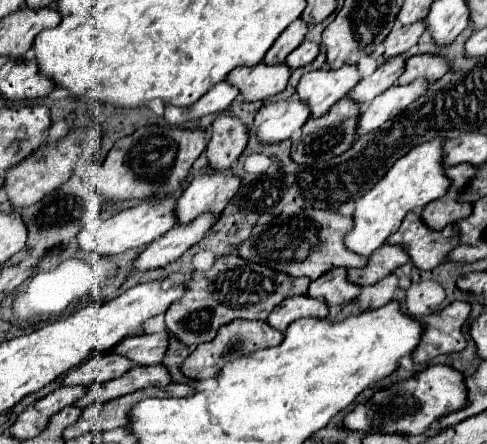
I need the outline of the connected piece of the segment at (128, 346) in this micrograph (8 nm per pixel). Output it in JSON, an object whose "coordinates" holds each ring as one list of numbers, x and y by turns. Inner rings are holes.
{"coordinates":[[167,332,159,334,141,334,127,340,121,340,113,352,127,356,135,366,153,366,161,364,167,350]]}

